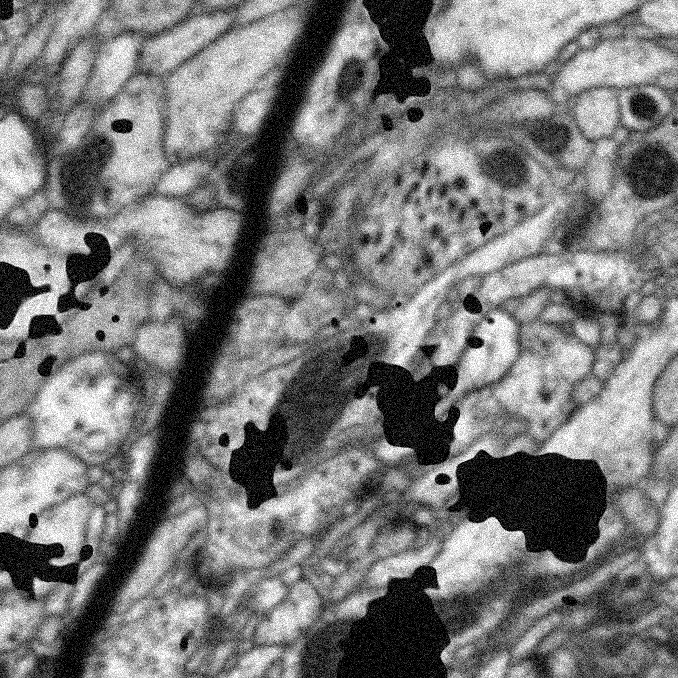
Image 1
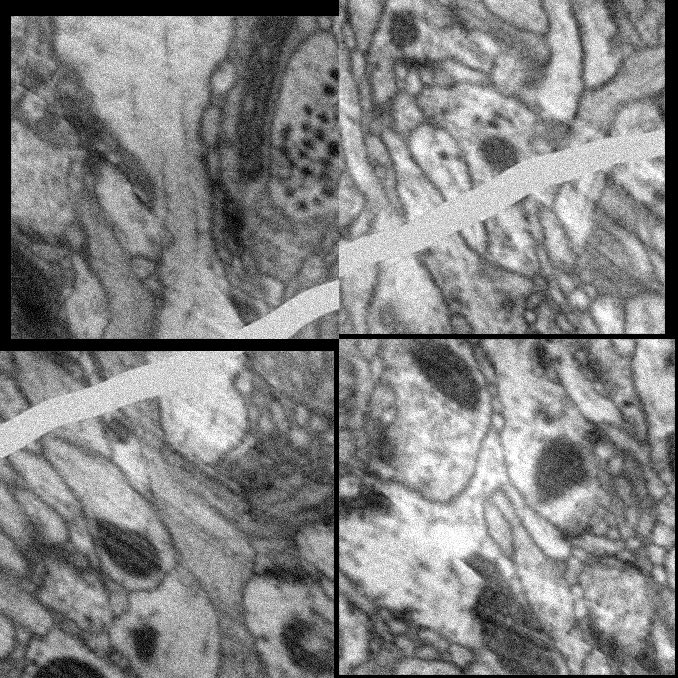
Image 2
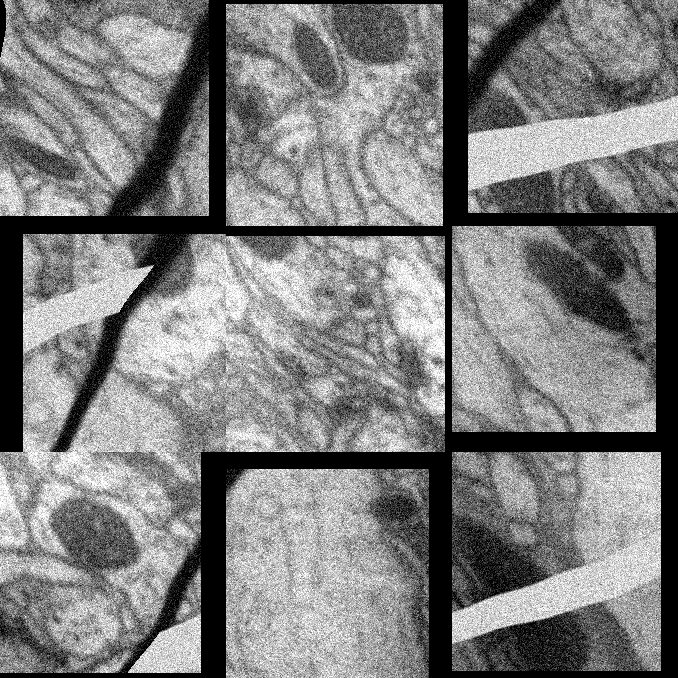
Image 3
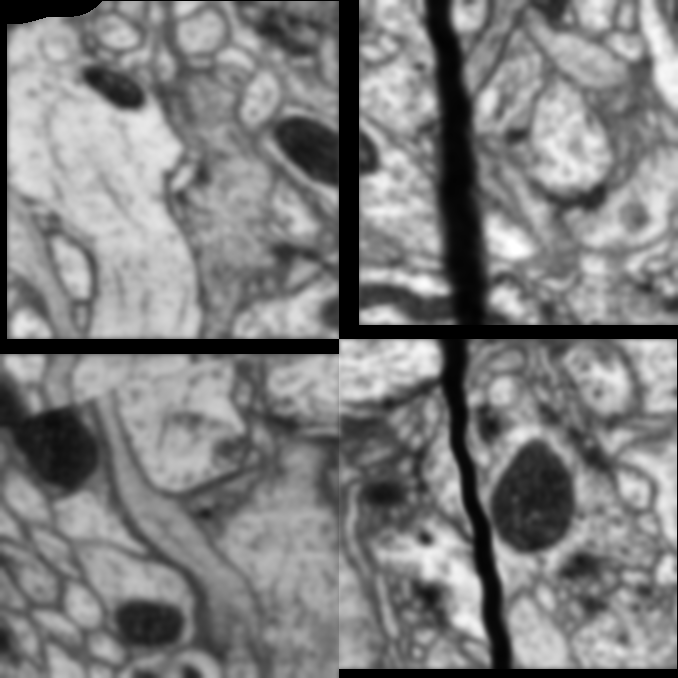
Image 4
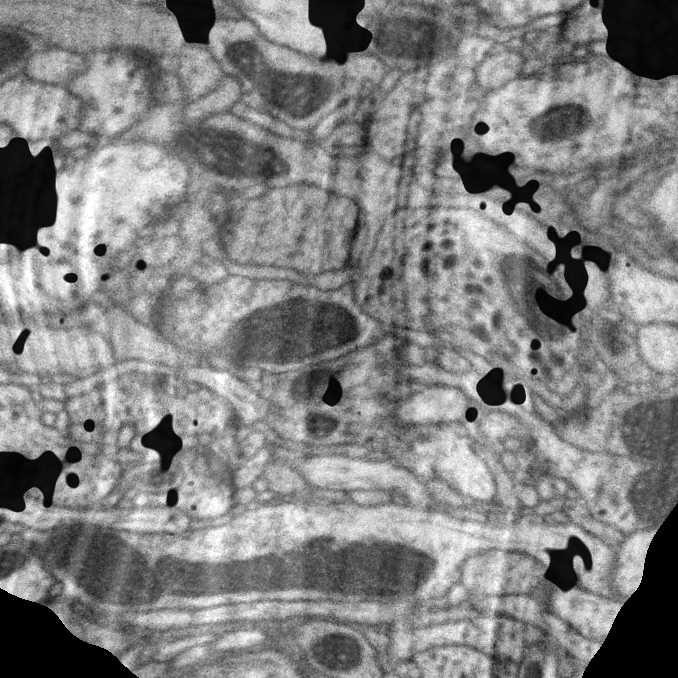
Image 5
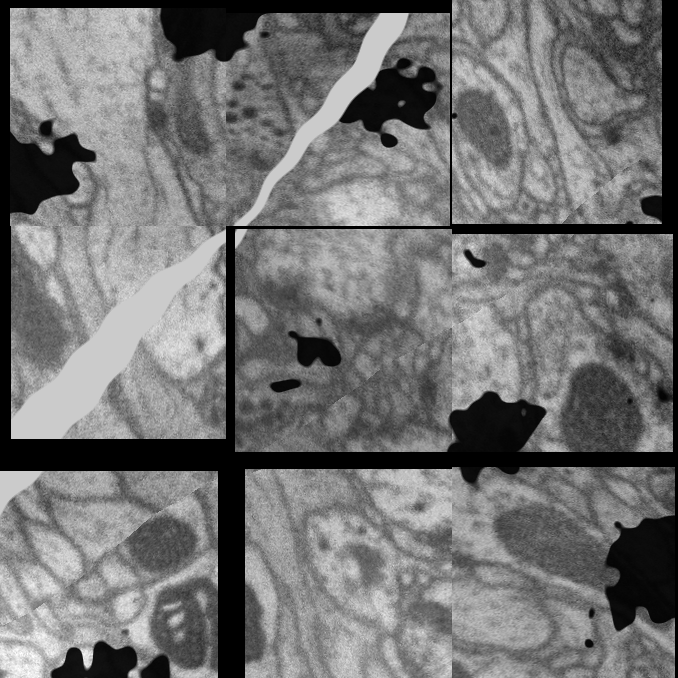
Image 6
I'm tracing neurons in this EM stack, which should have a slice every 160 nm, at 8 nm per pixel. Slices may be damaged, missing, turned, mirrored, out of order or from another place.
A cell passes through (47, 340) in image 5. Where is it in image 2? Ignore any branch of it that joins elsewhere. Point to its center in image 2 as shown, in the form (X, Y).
(552, 609)

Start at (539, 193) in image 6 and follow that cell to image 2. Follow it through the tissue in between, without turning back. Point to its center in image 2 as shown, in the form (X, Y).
(557, 248)

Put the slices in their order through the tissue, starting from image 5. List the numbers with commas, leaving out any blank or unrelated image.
5, 1, 2, 6, 4, 3

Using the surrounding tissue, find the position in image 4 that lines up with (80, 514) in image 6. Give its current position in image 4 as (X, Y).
(80, 546)

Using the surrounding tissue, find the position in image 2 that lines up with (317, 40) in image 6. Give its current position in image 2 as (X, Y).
(365, 51)

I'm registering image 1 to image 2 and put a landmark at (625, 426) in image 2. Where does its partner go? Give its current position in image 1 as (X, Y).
(327, 592)

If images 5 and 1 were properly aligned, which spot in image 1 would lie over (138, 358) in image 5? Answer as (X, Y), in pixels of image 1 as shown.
(232, 490)

